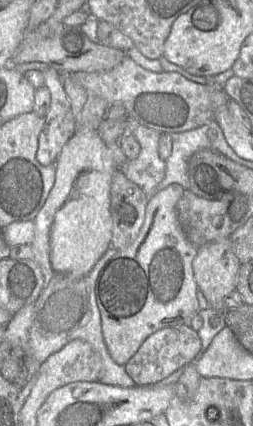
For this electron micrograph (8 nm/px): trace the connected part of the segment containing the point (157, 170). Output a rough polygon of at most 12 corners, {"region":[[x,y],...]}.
{"region":[[139,125],[137,158],[120,169],[150,199],[165,177],[161,133]]}

